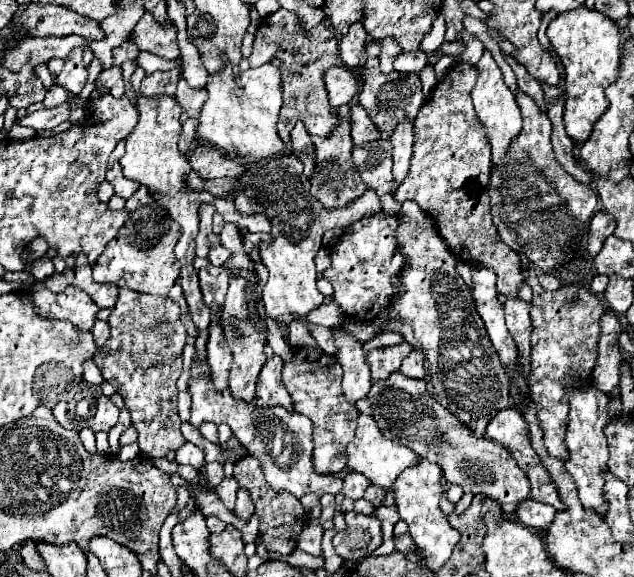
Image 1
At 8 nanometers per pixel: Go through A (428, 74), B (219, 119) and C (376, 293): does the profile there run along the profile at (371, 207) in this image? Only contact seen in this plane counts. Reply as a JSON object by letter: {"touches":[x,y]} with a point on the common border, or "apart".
{"A":"apart","B":{"touches":[271,158]},"C":{"touches":[363,217]}}

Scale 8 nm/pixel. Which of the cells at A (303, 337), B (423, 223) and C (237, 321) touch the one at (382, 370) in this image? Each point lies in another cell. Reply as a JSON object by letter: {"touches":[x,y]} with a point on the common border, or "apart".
{"A":"apart","B":{"touches":[409,344]},"C":"apart"}

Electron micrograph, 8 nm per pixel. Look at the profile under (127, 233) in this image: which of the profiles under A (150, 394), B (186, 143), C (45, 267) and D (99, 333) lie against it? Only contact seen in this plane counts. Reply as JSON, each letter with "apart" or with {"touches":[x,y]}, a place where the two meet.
{"A":{"touches":[143,293]},"B":"apart","C":"apart","D":"apart"}

